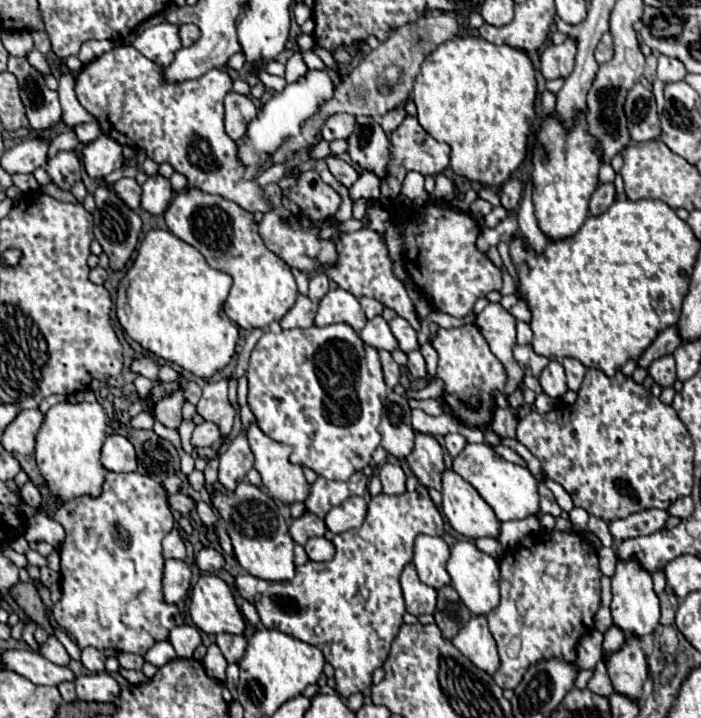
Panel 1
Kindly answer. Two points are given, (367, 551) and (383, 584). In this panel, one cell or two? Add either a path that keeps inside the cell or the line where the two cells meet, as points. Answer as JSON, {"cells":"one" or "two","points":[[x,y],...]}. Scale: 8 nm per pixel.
{"cells":"one","points":[[380,578]]}

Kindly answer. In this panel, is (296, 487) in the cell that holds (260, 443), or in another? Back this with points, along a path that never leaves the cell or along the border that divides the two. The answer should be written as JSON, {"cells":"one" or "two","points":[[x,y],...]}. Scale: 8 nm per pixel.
{"cells":"one","points":[[268,470],[290,480]]}

